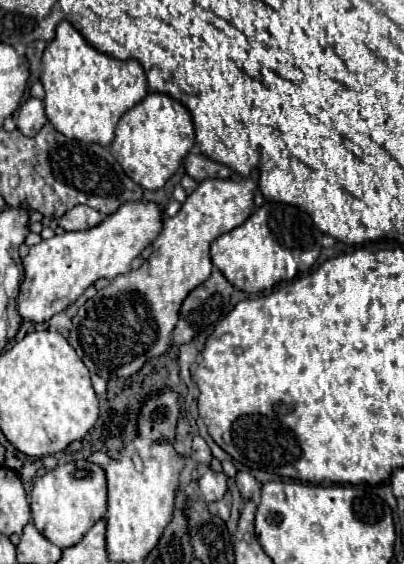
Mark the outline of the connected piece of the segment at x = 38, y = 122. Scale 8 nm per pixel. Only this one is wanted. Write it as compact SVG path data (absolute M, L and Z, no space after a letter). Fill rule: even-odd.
M30 97L22 107L20 107L20 115L18 115L18 123L16 127L26 135L26 137L34 137L46 123L46 113L44 113L44 103L40 99Z

